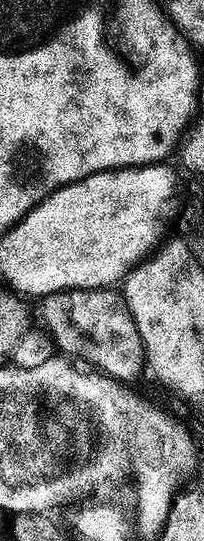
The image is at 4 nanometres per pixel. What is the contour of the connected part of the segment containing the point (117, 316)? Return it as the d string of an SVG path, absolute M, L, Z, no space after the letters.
M67 288L64 292L54 292L38 301L39 320L43 323L42 331L49 337L56 349L60 348L62 355L79 360L92 360L94 367L104 376L111 376L120 382L133 382L145 372L145 357L143 355L143 339L129 314L122 295L111 288Z

